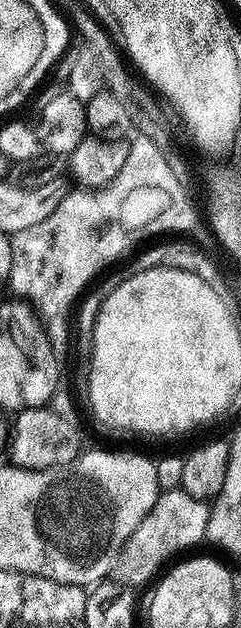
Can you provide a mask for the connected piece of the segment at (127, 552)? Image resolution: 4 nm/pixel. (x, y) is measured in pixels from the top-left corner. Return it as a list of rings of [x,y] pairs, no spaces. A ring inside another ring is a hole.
[[[181,489],[162,491],[148,515],[140,521],[140,525],[136,525],[136,529],[122,547],[122,552],[118,554],[117,582],[129,583],[135,589],[141,588],[141,583],[149,584],[171,560],[186,553],[181,551],[186,551],[206,539],[209,516],[210,503],[207,500],[192,497]]]

